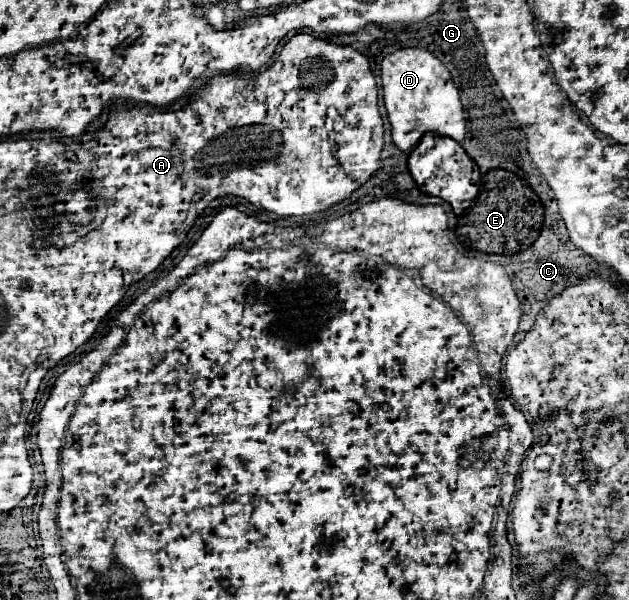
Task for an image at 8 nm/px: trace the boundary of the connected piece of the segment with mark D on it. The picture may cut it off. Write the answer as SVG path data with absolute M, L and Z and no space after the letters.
M401 48L385 56L381 64L381 84L391 136L399 150L409 152L427 132L437 132L461 142L467 134L465 112L449 70L431 52L421 48Z

